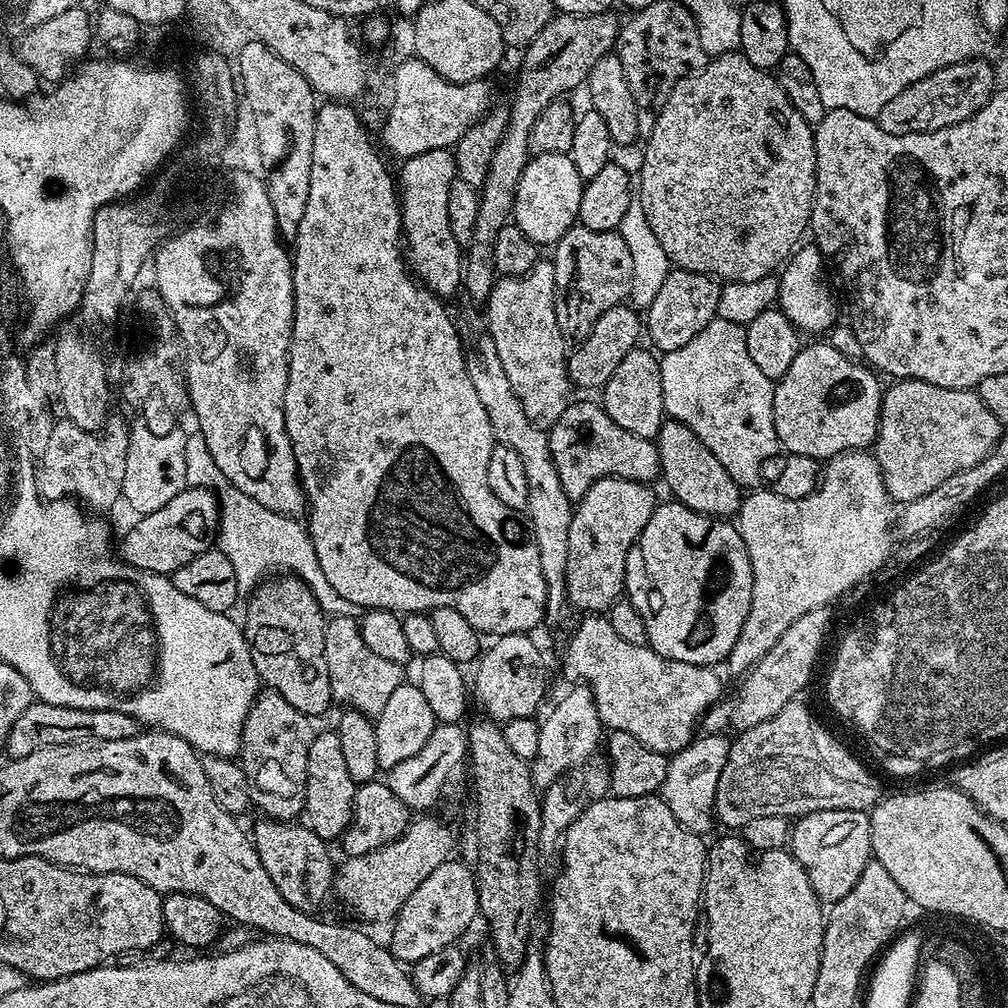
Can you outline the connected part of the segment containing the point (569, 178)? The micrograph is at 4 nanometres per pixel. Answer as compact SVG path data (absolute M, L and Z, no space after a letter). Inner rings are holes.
M568 154L532 156L522 170L522 178L518 178L512 203L512 216L522 234L538 246L555 246L577 223L585 183Z

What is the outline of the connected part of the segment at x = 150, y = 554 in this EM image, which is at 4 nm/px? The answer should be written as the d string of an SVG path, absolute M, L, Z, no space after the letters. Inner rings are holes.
M189 486L161 510L140 516L137 521L122 542L121 557L135 568L170 576L178 566L186 566L190 558L198 558L198 554L213 547L220 526L218 496L209 489Z

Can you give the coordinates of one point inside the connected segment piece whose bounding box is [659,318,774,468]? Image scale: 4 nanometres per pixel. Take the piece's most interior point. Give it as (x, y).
(712, 385)

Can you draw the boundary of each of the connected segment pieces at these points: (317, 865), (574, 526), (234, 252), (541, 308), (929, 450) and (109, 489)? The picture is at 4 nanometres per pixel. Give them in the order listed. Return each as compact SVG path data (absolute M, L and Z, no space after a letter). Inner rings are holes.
M260 818L260 821L250 828L250 835L258 850L258 858L262 858L262 866L266 866L266 874L270 874L270 882L278 886L278 894L282 894L285 902L303 912L315 913L320 910L316 908L323 906L324 899L330 896L334 888L334 864L332 868L332 856L328 853L329 845L303 823L287 820Z
M607 476L601 480L596 480L594 486L590 486L590 490L586 490L583 498L575 501L572 509L572 517L570 518L570 555L566 558L566 570L564 571L564 594L569 605L572 604L580 611L580 614L604 614L608 609L625 595L624 579L626 578L626 558L630 554L630 550L634 546L634 542L642 534L642 530L646 526L646 522L650 522L650 518L654 514L658 503L658 497L652 493L653 489L649 485L642 482L634 482L626 478L618 478L617 476Z
M240 175L236 178L238 186L239 203L232 210L227 211L223 225L213 228L212 231L189 232L183 239L174 240L172 244L161 243L155 253L156 281L163 307L172 311L171 323L179 333L182 345L182 371L187 380L187 403L192 403L192 412L196 415L195 427L206 438L206 446L214 457L218 470L228 479L229 485L235 491L246 494L253 503L266 506L283 516L300 518L306 512L306 497L304 485L300 483L300 471L294 458L294 450L290 446L290 434L286 434L286 418L284 417L284 399L286 398L286 386L288 385L288 351L292 345L292 319L296 309L296 299L292 289L292 258L280 231L276 228L274 218L274 206L270 206L268 197L265 196L264 188L260 187L260 181L251 176Z
M537 262L526 274L497 279L492 293L488 295L486 311L488 311L487 330L494 338L494 346L498 346L498 358L502 358L506 378L510 378L514 394L518 394L518 402L522 402L526 418L530 418L530 422L534 422L540 428L545 430L551 428L554 422L558 422L558 418L562 418L562 410L566 410L566 406L570 403L566 341L558 326L556 313L554 266L550 262Z
M897 379L893 384L896 384L893 388L885 387L880 397L880 428L876 432L874 455L880 463L888 495L893 501L905 505L922 498L922 494L930 494L930 490L934 490L934 486L942 486L946 478L954 478L954 474L980 464L999 442L1002 425L979 391L966 388L950 390L921 380Z
M116 414L109 415L101 432L87 432L66 418L57 419L52 441L38 461L36 491L44 500L75 498L85 509L96 514L104 514L100 512L116 503L119 505L124 495L129 435L129 425L124 425Z

